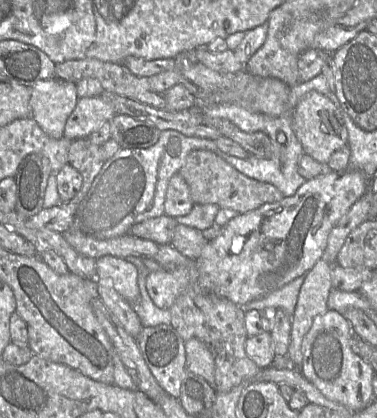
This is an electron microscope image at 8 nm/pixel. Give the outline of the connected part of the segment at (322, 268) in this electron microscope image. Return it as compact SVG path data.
M320 259L305 274L296 309L291 317L291 342L288 349L289 364L299 370L302 361L302 342L316 316L327 310L327 300L332 290L331 265Z

